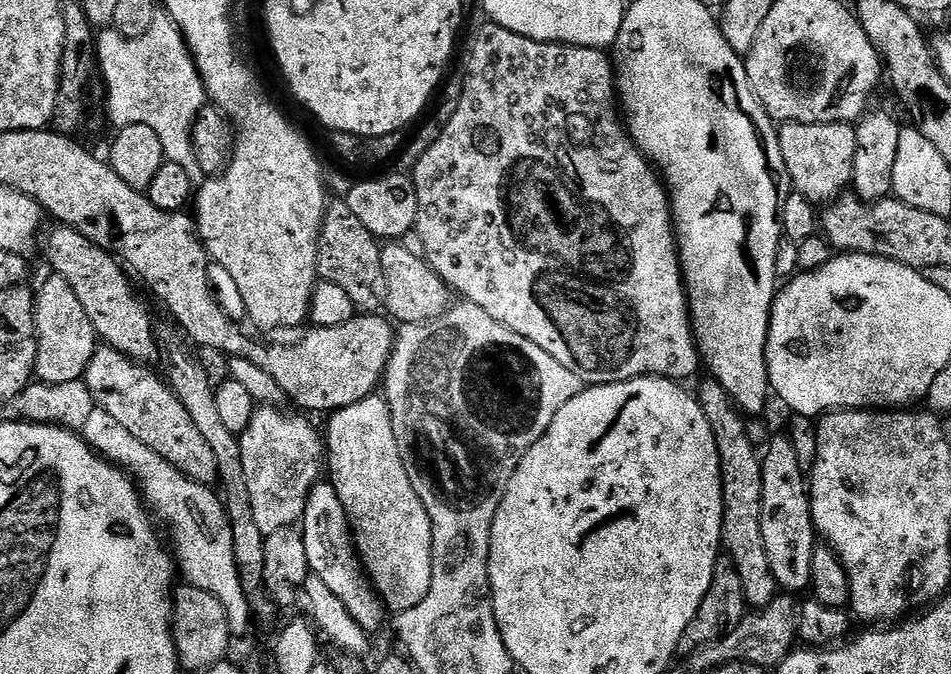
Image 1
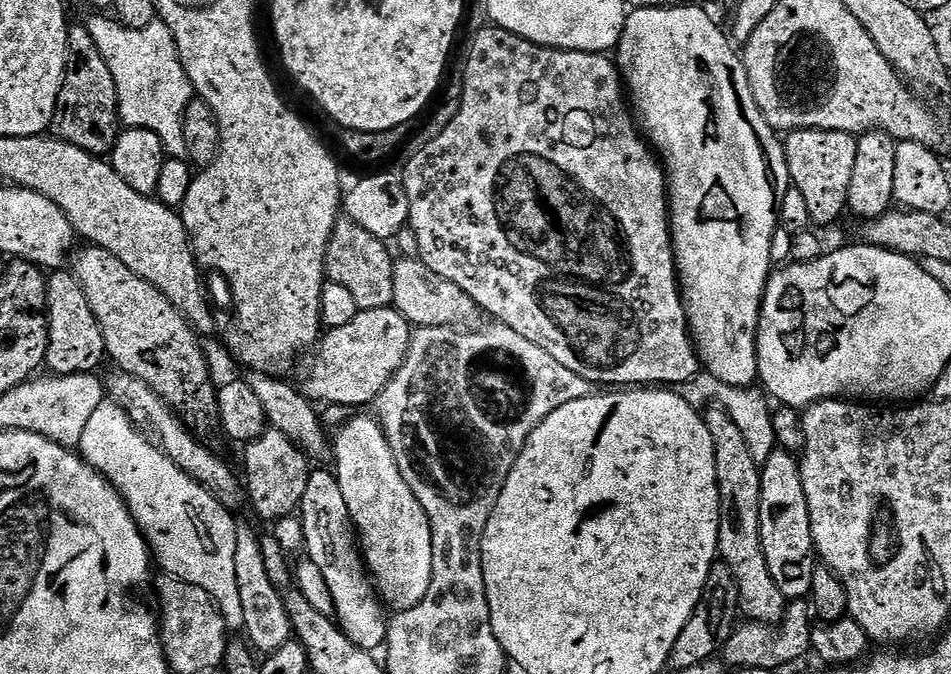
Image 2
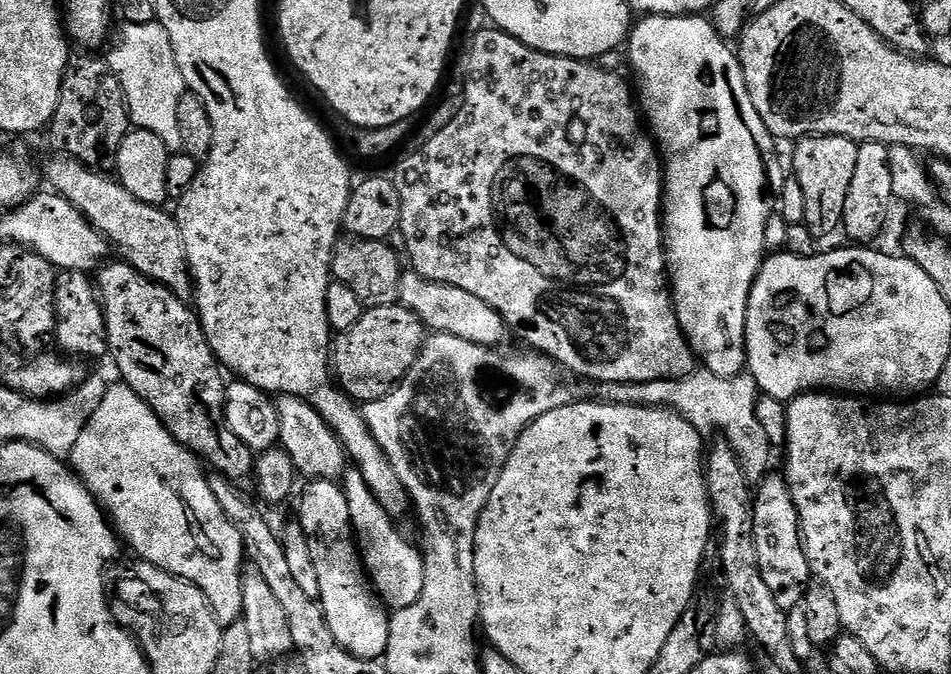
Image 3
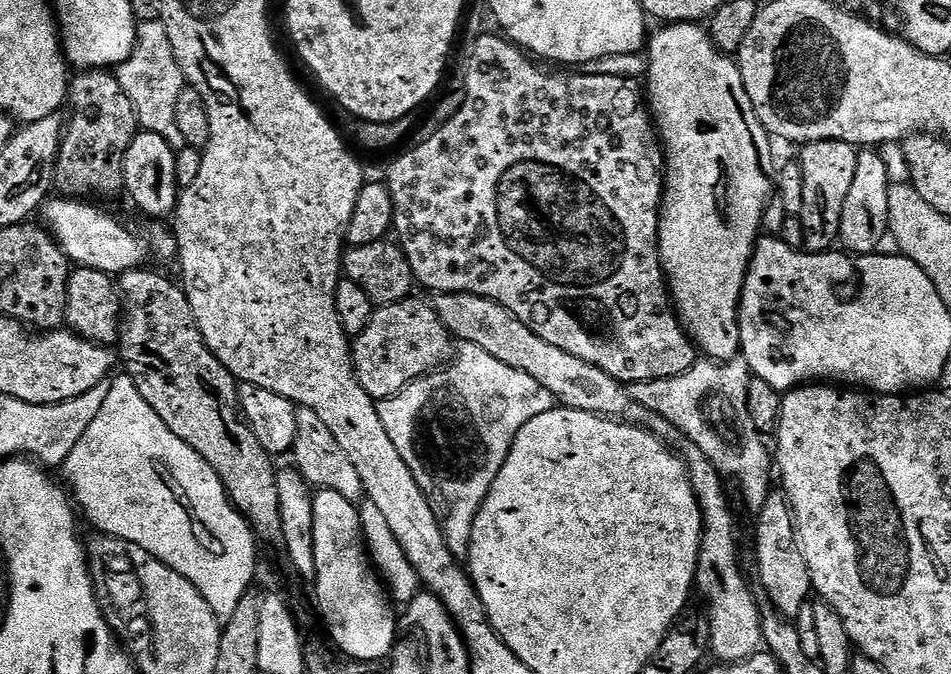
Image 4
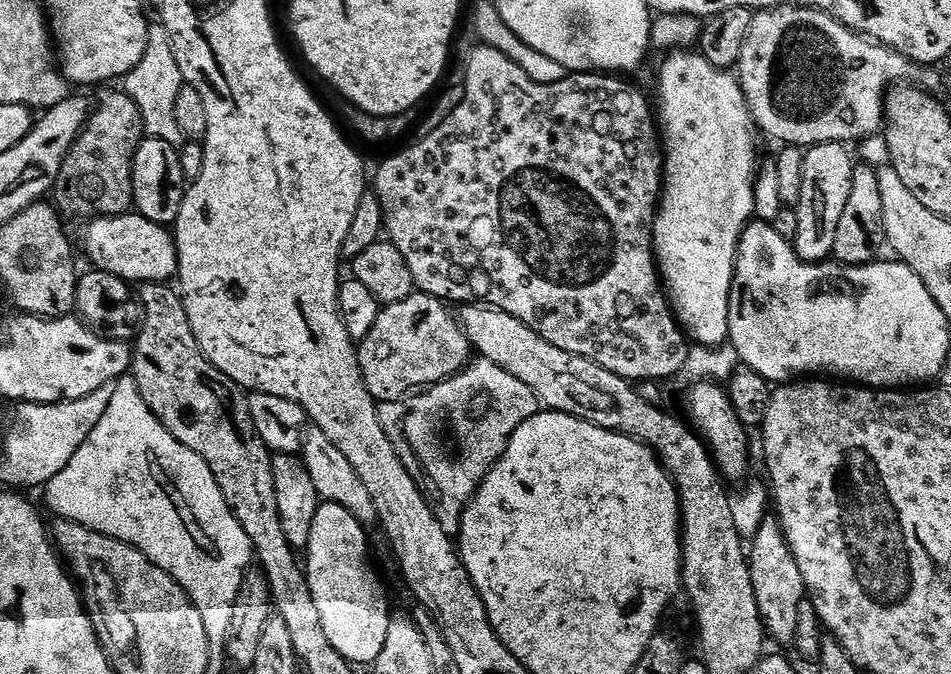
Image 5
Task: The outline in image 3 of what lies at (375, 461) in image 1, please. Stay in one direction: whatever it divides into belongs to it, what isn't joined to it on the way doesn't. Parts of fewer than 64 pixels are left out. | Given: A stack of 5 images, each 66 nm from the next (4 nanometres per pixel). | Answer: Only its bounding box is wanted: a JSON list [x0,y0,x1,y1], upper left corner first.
[342,470,426,610]

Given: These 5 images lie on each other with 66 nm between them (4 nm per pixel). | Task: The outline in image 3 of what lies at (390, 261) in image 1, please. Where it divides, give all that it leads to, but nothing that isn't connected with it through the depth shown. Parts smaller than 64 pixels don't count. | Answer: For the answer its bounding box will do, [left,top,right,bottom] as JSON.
[399,270,510,348]

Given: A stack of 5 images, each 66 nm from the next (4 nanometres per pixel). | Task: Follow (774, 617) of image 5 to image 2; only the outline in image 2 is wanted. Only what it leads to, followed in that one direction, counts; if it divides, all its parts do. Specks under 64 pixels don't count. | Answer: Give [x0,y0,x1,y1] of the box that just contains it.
[760,447,818,601]

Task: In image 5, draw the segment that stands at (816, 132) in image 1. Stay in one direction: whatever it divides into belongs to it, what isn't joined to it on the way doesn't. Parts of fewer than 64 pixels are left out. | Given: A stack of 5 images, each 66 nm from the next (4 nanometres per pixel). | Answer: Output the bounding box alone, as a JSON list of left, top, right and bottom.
[794,143,854,264]

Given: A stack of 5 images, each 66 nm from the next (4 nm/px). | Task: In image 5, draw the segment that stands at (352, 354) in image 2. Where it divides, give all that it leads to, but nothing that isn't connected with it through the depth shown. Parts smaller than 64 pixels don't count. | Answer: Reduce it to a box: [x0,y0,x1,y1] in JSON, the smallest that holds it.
[358,290,473,402]

